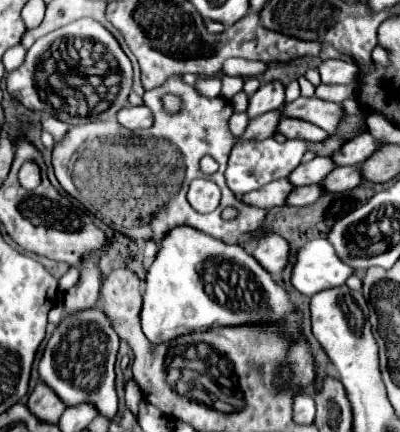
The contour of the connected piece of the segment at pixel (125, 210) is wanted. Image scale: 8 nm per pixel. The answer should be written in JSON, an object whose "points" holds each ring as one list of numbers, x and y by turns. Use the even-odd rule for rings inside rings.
{"points":[[181,75,169,77,161,87,147,91,143,99,155,117,155,123,149,129,129,131,117,121,109,121,75,125,65,133,65,137,53,147,53,167,61,187,77,201,83,201,83,205,111,229,135,241,153,239,159,243,169,229,177,225,193,225,217,239,239,243,235,239,261,227,269,209,247,205,235,197,225,183,227,157,235,145,235,137,229,131,229,117,233,115,231,101,223,97,203,97,195,87,187,85],[163,93,179,95,183,99,183,111,177,115,165,113,161,105],[203,155,211,155,219,163,219,171,207,179,213,179,221,189,219,207,207,215,197,213,187,201,189,183,197,177,205,177,199,169,199,159],[175,169,181,173,181,185,177,193,171,195,171,177,173,173,177,175],[229,205,239,209,235,221,221,219,221,211]]}

